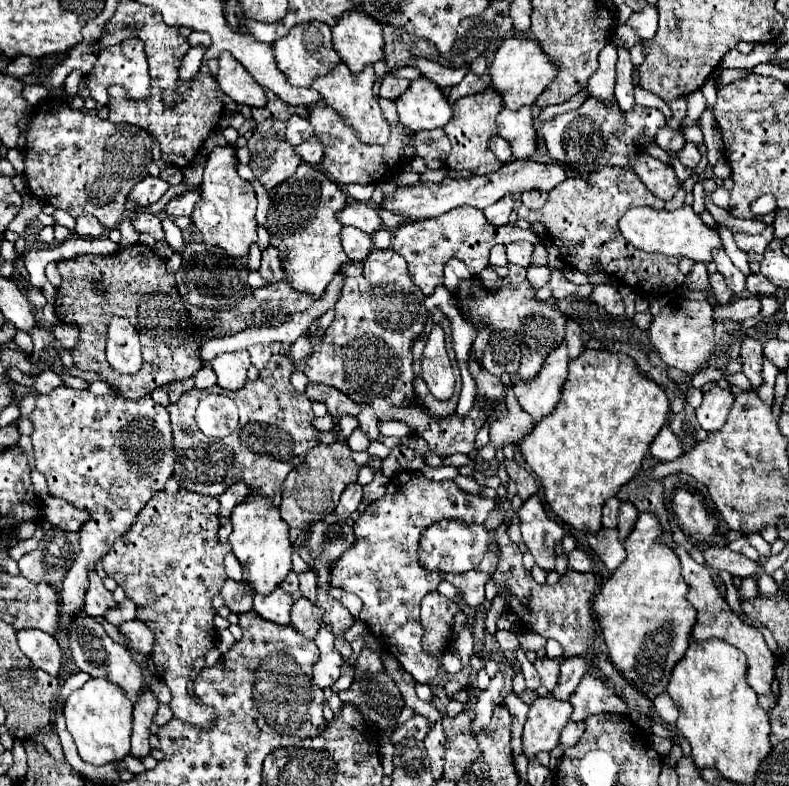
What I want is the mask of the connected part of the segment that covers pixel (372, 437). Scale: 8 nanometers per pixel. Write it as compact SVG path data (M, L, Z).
M362 408L358 414L358 428L368 436L370 442L380 442L380 432L378 432L378 418L370 408Z

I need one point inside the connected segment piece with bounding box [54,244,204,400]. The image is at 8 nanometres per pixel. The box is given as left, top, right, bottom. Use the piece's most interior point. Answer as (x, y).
(139, 289)

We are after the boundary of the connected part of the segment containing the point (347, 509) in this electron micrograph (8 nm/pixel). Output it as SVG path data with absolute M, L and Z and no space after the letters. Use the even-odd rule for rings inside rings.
M350 484L350 486L342 492L342 496L340 496L334 513L337 514L341 520L346 520L353 512L357 511L360 502L362 502L362 486L360 486L360 484Z

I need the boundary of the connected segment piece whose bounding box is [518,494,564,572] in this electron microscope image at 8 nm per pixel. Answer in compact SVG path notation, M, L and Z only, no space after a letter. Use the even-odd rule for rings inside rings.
M538 494L530 496L518 510L522 540L536 560L536 566L552 572L556 562L556 544L562 542L564 530L544 512Z

